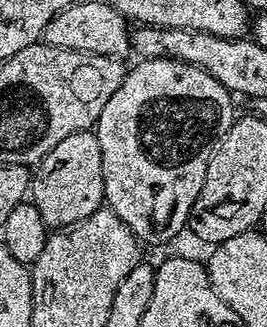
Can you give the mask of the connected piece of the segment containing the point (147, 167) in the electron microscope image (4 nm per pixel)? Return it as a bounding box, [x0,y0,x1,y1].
[93,58,237,243]

